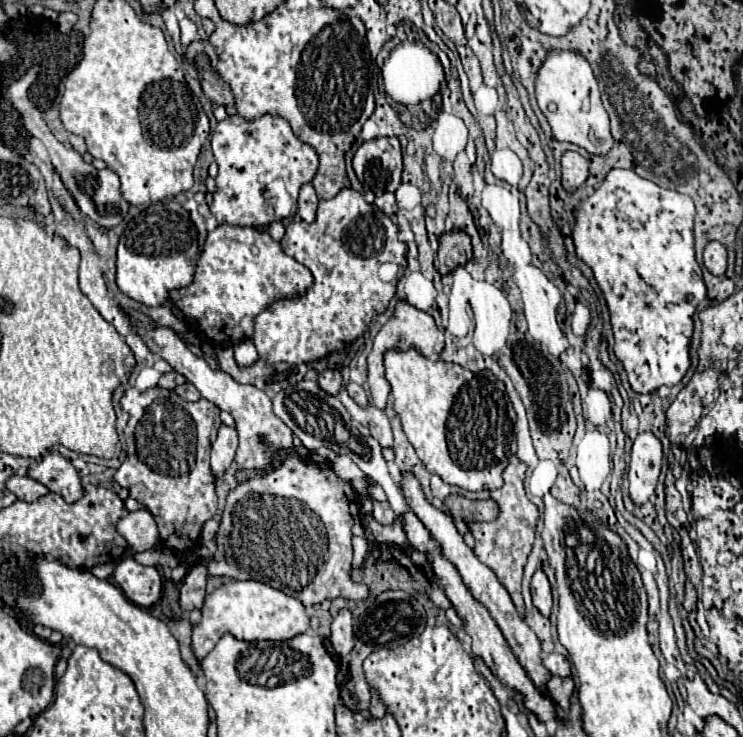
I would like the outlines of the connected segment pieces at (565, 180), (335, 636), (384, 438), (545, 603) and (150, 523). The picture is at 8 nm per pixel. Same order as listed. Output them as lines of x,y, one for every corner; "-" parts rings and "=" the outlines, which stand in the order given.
564,151
560,163
562,163
562,185
564,185
564,189
572,191
586,181
588,161
580,153
=
340,609
336,619
332,621
332,649
336,655
344,657
354,647
353,615
348,609
=
340,391
340,401
346,405
346,409
350,411
352,419
362,423
364,427
370,429
370,435
382,445
382,447
390,447
392,445
392,429
390,429
390,421
386,417
386,413
374,405
368,405
366,409
360,409
352,399
346,397
346,391
=
536,569
532,577
532,599
534,605
540,609
540,613
548,617
552,611
552,593
550,593
550,581
542,569
=
138,509
122,517
118,521
118,533
136,553
152,549
158,543
158,527
148,509

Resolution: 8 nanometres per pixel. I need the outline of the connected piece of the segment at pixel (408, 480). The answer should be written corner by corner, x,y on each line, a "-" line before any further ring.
402,471
402,491
404,491
404,497
406,497
406,503
408,503
410,511
424,523
424,527
426,527
428,533
430,533
430,537
440,545
440,553
456,567
458,575
462,577
462,581
464,581
464,585
468,587
468,591
472,593
472,597
488,609
488,613
492,615
492,619
494,619
496,625
500,627
504,639
506,639
508,645
512,647
514,655
518,657
518,661
522,663
522,667
530,673
530,679
534,681
534,685
538,685
538,689
542,689
544,693
548,693
546,681
550,679
550,673
548,673
548,669
542,665
542,649
540,649
540,645
538,645
538,637
536,637
536,633
526,625
526,621
518,615
518,611
516,611
516,607
514,607
514,603
512,603
512,599
510,599
510,595
508,595
508,591
500,585
500,581
494,577
494,573
492,573
486,565
482,565
482,563
478,561
478,557
474,555
474,551
464,543
462,535
458,533
458,529
456,529
456,525
454,525
454,521
452,521
452,517
446,515
444,511
432,507
432,505
428,503
428,499
424,497
424,491
422,491
418,479
414,477
414,473

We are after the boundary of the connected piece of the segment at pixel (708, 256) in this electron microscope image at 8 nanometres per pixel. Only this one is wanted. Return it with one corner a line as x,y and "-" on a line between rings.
710,241
704,249
704,265
712,275
726,273
726,247
718,241

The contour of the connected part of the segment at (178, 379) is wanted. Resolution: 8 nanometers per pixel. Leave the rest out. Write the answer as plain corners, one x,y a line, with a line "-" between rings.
170,371
170,373
164,373
164,375
160,377
158,387
162,387
162,389
174,389
176,385
182,385
184,383
186,383
186,377
182,377
182,375
176,373
176,371

